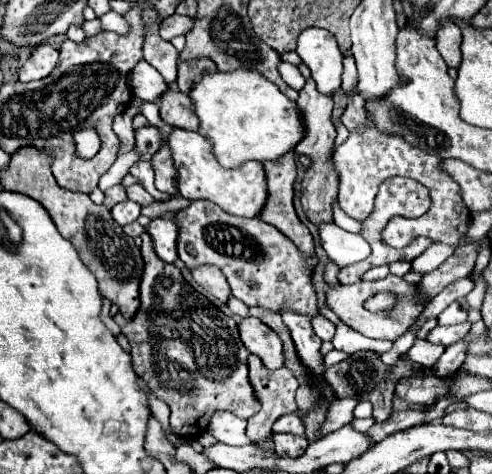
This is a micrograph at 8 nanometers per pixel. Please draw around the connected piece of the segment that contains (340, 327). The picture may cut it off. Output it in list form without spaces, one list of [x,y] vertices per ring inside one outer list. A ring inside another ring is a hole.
[[[327,305],[320,308],[319,313],[336,324],[335,337],[331,339],[331,343],[333,343],[333,347],[335,347],[337,351],[355,353],[355,351],[361,350],[379,352],[381,349],[385,349],[383,343],[381,343],[383,340],[371,339],[365,337],[365,335],[359,335],[357,331],[351,331],[351,327],[343,325],[343,322]]]

